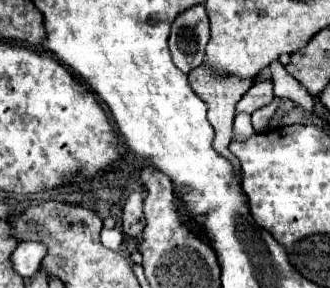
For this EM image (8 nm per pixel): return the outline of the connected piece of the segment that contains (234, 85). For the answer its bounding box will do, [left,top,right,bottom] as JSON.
[189,65,253,171]

